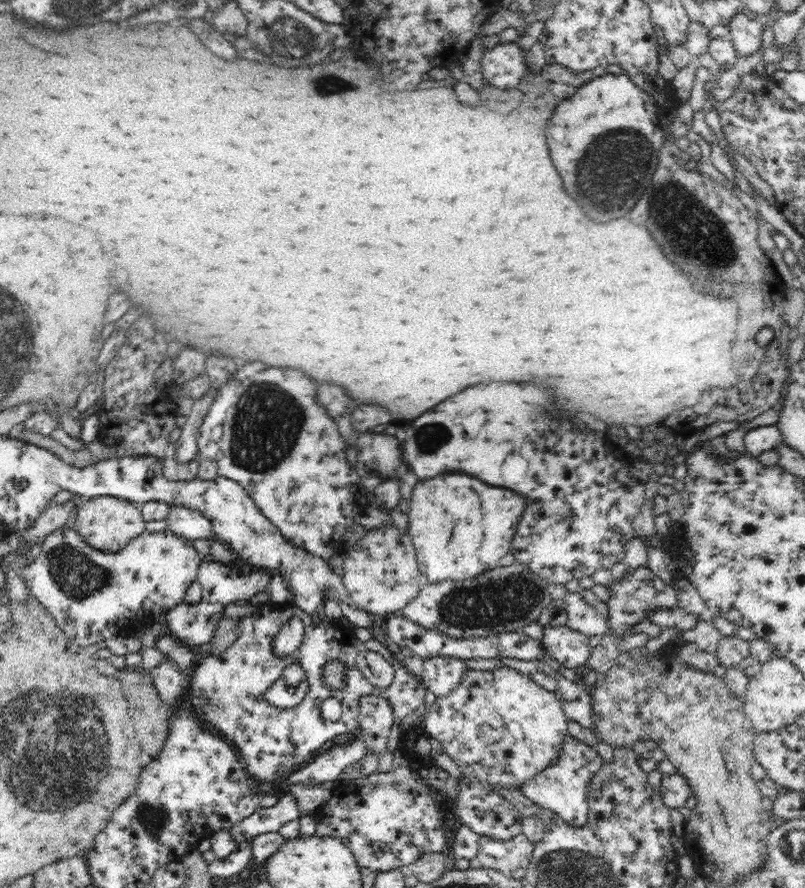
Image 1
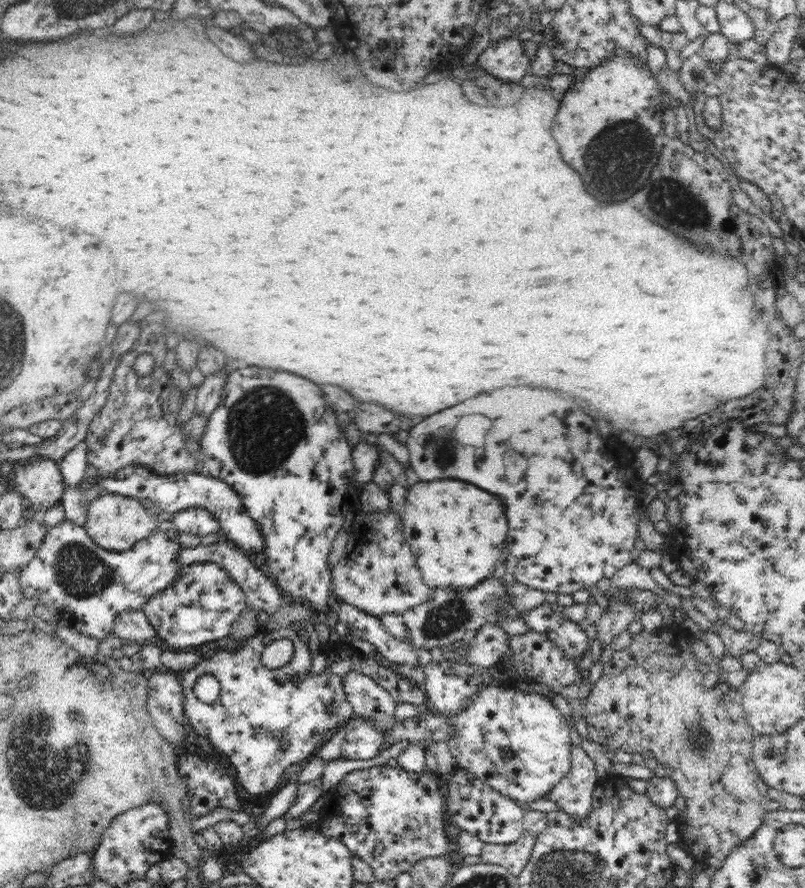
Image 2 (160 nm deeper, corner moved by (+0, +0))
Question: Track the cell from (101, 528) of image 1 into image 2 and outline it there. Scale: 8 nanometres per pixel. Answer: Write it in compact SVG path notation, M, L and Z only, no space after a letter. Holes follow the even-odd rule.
M104 492L100 498L92 500L86 513L85 530L90 539L98 546L114 552L127 551L138 542L159 531L159 522L155 510L146 510L138 498L122 497Z

